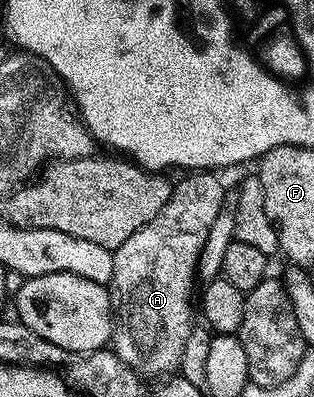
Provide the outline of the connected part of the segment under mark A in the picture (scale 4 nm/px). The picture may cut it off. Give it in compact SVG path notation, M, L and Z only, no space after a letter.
M191 172L174 183L171 198L149 224L125 240L113 251L113 276L109 283L111 296L111 342L115 355L131 370L144 379L171 376L179 369L181 352L193 325L191 319L191 289L197 285L198 258L202 246L221 209L224 183L219 183L215 172Z

